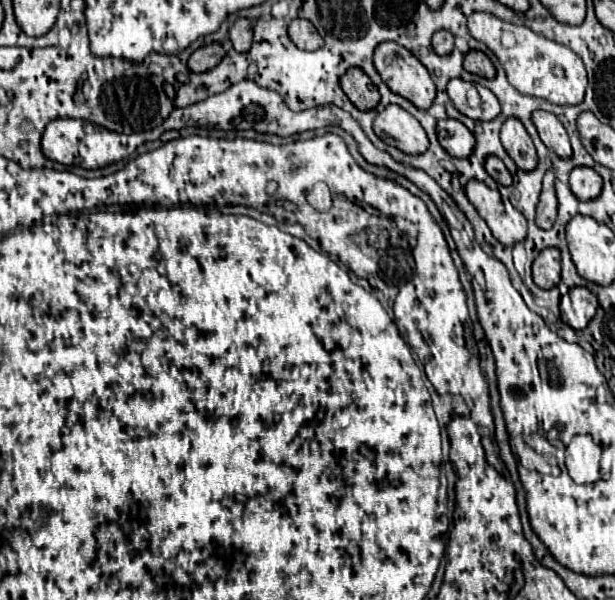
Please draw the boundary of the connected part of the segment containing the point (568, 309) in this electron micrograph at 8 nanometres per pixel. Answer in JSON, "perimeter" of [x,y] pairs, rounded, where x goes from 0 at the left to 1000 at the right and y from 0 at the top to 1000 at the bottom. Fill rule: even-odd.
{"perimeter":[[[953,478],[928,480],[911,500],[914,537],[935,550],[948,550],[967,527],[971,510],[967,490],[961,490]]]}

